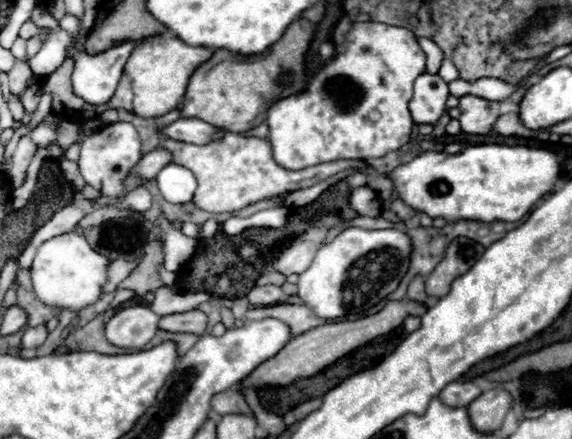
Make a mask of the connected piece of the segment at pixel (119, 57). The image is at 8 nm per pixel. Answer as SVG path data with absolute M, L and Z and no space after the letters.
M72 43L66 51L74 59L72 85L74 93L90 105L104 105L114 95L122 75L122 67L136 43L120 43L104 53L88 55L82 45Z

